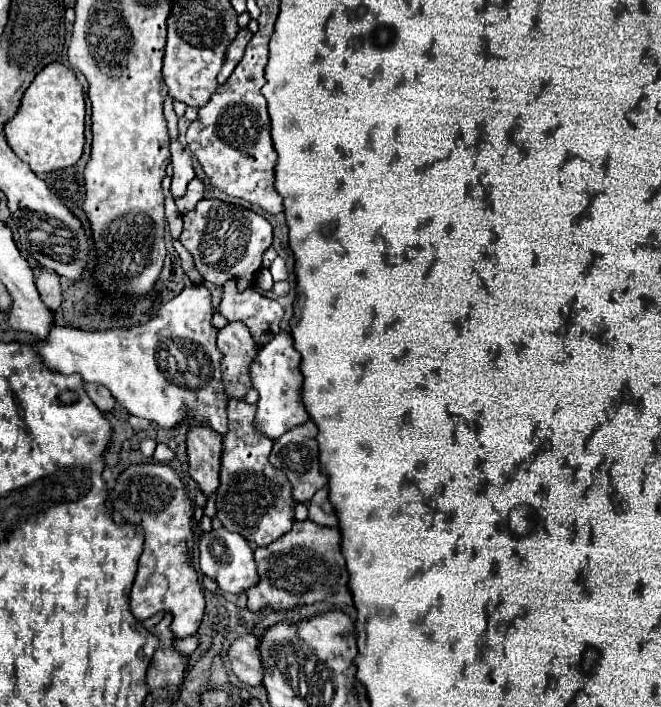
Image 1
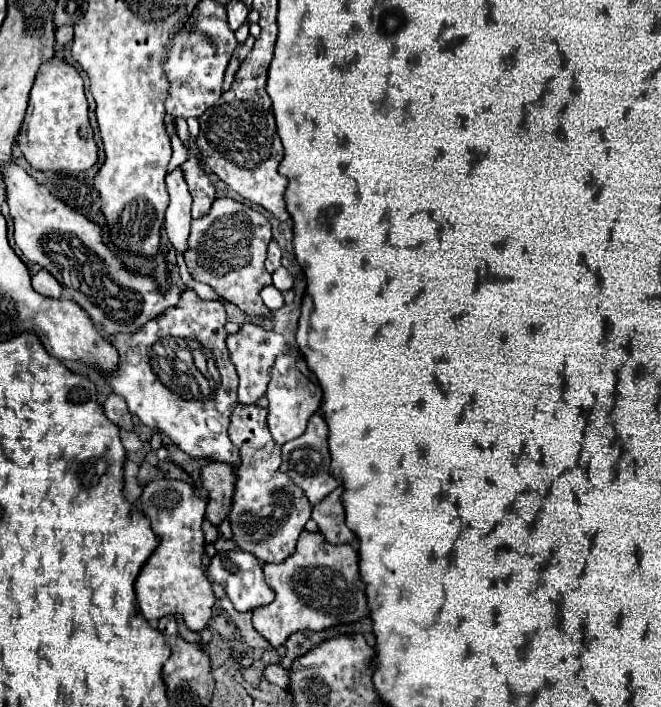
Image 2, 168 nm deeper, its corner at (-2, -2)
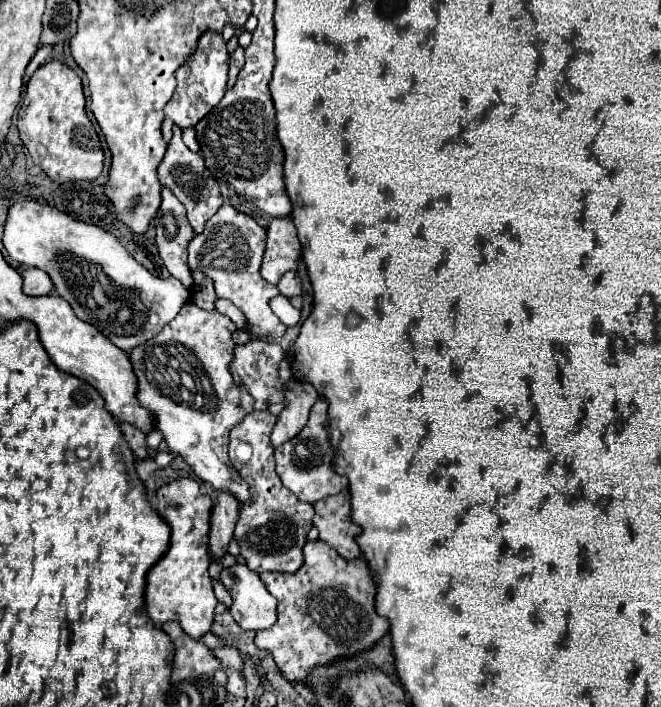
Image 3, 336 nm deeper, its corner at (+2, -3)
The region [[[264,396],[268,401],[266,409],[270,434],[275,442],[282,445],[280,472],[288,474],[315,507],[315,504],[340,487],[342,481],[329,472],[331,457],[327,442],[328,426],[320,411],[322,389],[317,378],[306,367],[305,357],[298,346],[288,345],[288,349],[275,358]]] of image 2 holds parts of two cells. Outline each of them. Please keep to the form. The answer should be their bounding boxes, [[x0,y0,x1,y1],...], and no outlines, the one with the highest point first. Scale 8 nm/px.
[[264,345,322,445],[280,411,342,507]]

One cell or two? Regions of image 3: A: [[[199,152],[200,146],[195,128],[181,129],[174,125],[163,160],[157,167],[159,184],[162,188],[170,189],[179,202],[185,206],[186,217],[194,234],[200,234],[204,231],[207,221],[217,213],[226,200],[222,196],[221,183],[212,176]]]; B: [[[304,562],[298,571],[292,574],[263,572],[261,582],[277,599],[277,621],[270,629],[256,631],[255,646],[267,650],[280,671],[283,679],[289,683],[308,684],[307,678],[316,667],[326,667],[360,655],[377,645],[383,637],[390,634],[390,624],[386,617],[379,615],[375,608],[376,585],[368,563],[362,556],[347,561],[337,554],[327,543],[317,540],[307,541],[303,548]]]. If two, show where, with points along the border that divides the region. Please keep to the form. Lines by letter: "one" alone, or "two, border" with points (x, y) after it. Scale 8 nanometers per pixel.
A: two, border (182, 129), (181, 137), (184, 144), (190, 150), (198, 153)
B: one

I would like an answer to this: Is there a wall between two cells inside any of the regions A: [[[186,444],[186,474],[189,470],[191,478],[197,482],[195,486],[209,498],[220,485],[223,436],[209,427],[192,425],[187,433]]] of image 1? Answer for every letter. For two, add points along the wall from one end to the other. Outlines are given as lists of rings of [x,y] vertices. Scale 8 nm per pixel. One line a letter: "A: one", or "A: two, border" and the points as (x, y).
A: one

